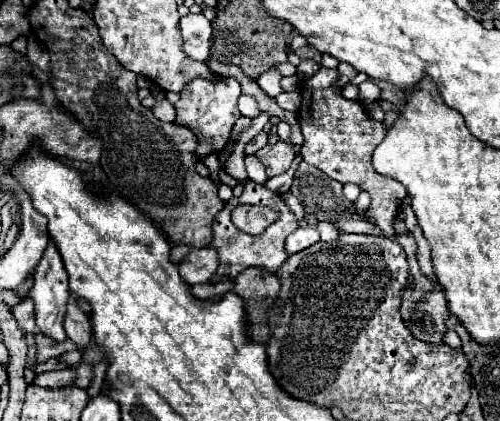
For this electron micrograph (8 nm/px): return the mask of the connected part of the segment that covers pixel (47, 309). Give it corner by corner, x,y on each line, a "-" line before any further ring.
49,242
43,260
35,272
35,280
33,286
29,290
29,298
35,302
35,320
37,320
37,328
43,336
51,338
53,342
65,342
67,340
67,332
63,328
63,320
65,320
65,310
67,310
67,302
69,302
69,290
67,290
67,272
63,268
63,260
59,256
59,250
55,248
53,242

